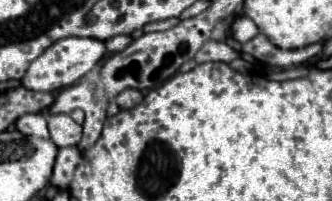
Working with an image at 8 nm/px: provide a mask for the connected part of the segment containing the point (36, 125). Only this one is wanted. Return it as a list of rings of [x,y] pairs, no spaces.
[[[28,113],[16,119],[16,129],[22,135],[36,135],[42,139],[48,139],[48,127],[46,127],[46,115],[44,113]]]

